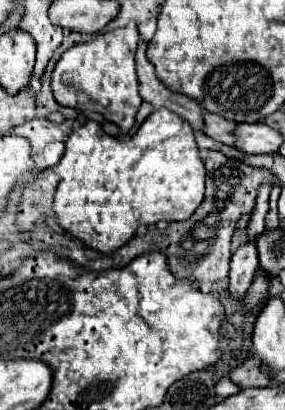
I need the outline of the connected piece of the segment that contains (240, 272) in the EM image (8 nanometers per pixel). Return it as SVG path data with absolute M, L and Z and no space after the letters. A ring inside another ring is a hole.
M244 244L230 262L230 296L234 298L234 302L240 302L246 296L246 290L252 284L254 272L258 270L258 254L256 254L256 246L254 244Z

